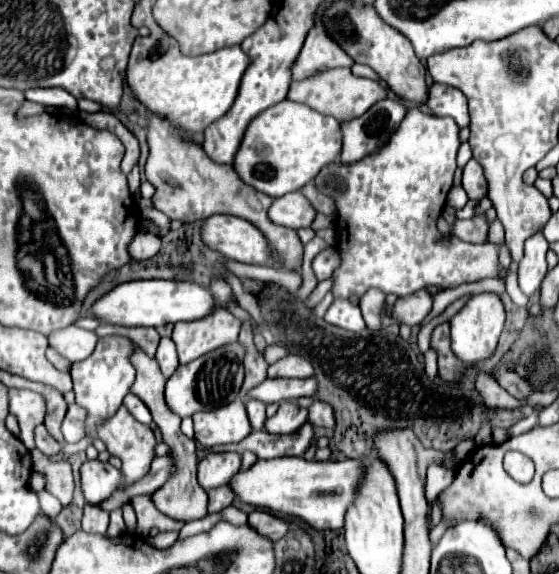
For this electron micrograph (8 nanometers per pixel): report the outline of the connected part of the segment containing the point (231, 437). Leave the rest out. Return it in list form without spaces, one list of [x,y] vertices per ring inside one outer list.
[[[236,399],[220,409],[196,413],[194,417],[196,441],[204,447],[214,447],[222,443],[240,443],[252,433],[244,401]]]

